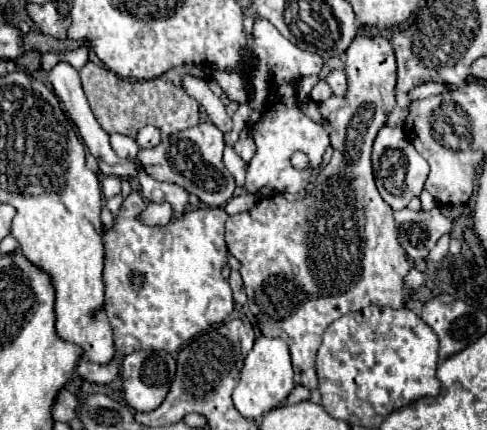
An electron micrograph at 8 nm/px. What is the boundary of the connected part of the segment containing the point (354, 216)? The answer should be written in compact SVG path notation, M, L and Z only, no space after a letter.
M363 33L357 35L353 39L353 43L349 45L349 49L345 51L345 71L349 77L349 91L345 97L329 97L327 101L319 103L319 111L321 115L327 119L327 127L329 127L329 137L331 137L331 147L333 147L333 157L329 161L329 165L317 175L315 183L313 183L313 191L309 197L305 197L303 201L287 201L283 195L273 195L273 197L265 197L259 199L257 205L245 213L233 215L227 219L227 231L225 231L225 241L227 241L227 249L229 253L241 263L241 277L243 277L243 285L245 285L245 293L247 293L247 303L251 313L257 319L257 325L261 329L261 333L265 337L277 337L283 339L289 345L291 351L291 359L293 359L293 371L295 371L295 383L303 385L307 389L315 389L317 387L317 375L315 375L315 355L317 349L321 345L321 335L325 331L325 327L329 323L333 323L335 319L351 313L351 311L359 311L363 307L369 305L387 305L393 309L401 309L405 307L405 303L411 299L413 291L405 285L405 277L411 271L411 263L407 259L407 253L401 249L399 241L397 241L397 233L395 233L395 225L393 225L393 209L389 209L389 205L385 205L385 201L381 201L381 195L377 193L375 187L375 179L373 179L373 169L371 169L371 145L373 139L377 135L377 131L385 125L387 115L391 113L391 109L395 107L395 83L397 83L397 73L395 73L395 55L393 55L393 47L389 43L387 37L383 35L371 35L371 33Z

